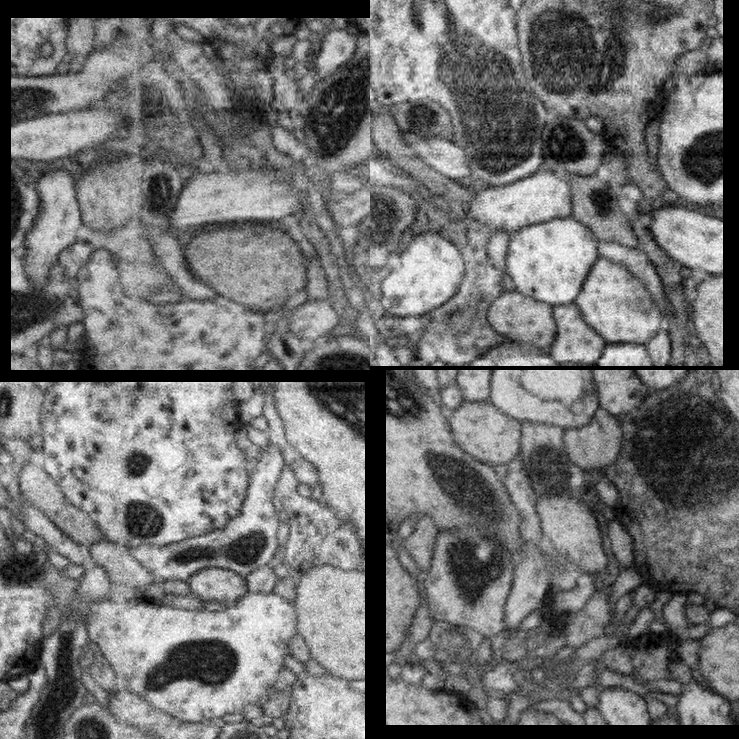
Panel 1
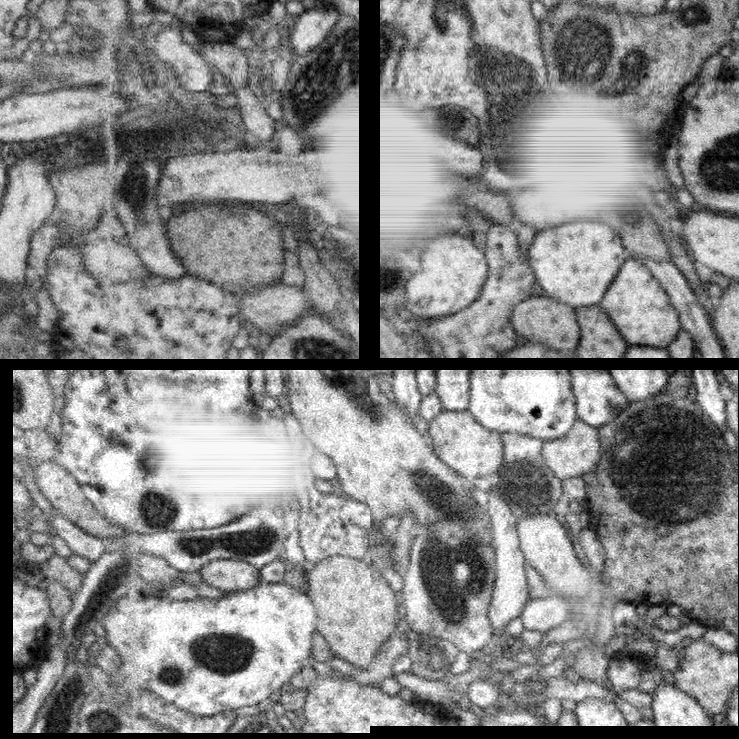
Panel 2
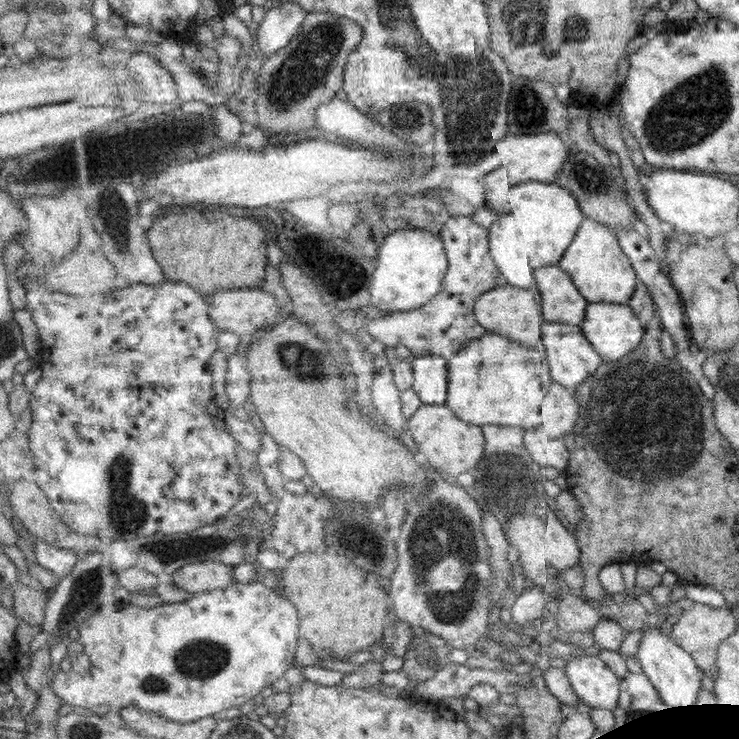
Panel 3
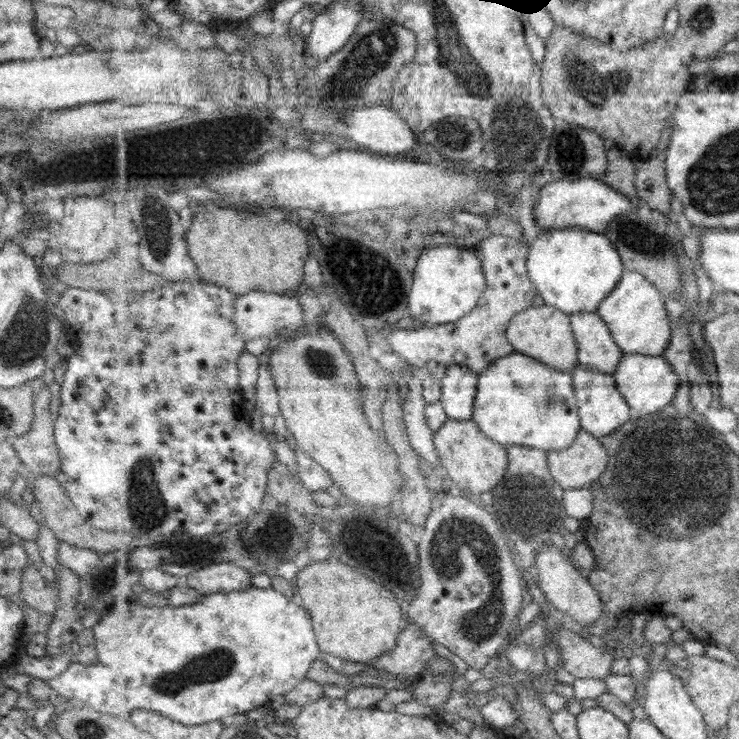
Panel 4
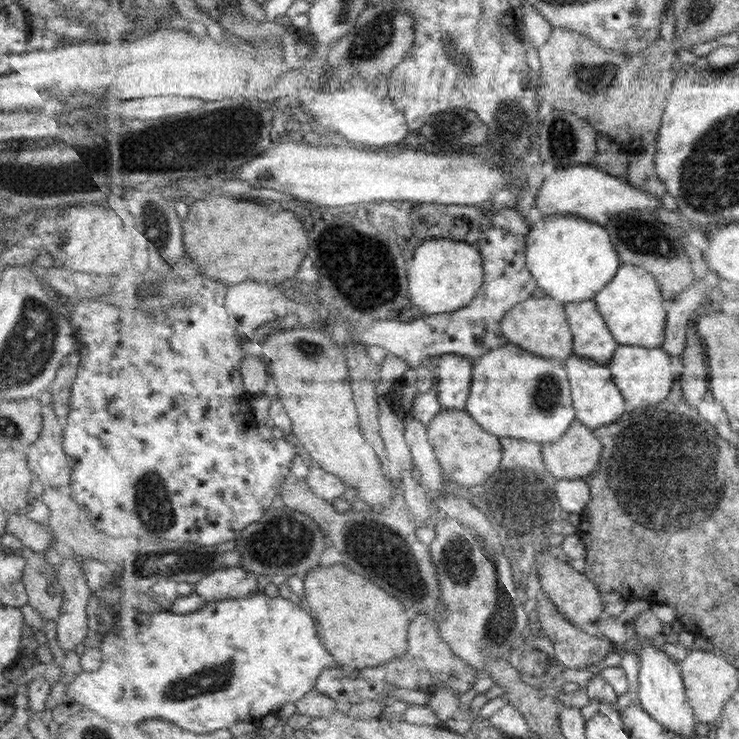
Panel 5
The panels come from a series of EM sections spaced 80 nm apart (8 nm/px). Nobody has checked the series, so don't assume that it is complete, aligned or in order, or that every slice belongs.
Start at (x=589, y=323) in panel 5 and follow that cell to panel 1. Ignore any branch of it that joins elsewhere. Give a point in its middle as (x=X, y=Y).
(x=578, y=343)

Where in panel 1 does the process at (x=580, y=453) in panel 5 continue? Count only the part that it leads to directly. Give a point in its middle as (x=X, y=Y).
(x=592, y=446)

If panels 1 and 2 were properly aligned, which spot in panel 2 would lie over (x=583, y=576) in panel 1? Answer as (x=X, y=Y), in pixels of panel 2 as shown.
(x=560, y=589)

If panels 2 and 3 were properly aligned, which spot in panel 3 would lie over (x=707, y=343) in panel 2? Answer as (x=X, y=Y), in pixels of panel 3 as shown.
(x=665, y=298)

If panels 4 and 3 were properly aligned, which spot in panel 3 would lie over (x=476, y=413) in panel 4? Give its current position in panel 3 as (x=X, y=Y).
(x=450, y=395)

